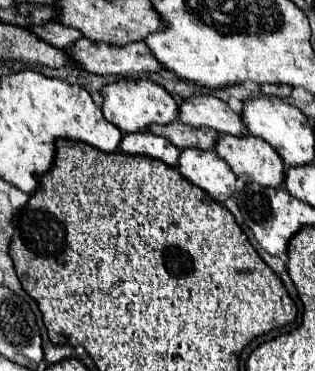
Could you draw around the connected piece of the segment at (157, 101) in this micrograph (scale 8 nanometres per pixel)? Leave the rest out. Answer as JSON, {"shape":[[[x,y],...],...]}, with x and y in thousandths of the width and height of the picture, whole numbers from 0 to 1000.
{"shape":[[[368,216],[343,221],[317,243],[324,259],[324,307],[343,329],[381,345],[387,361],[457,356],[476,334],[533,334],[565,318],[559,270],[502,226],[476,216]]]}

